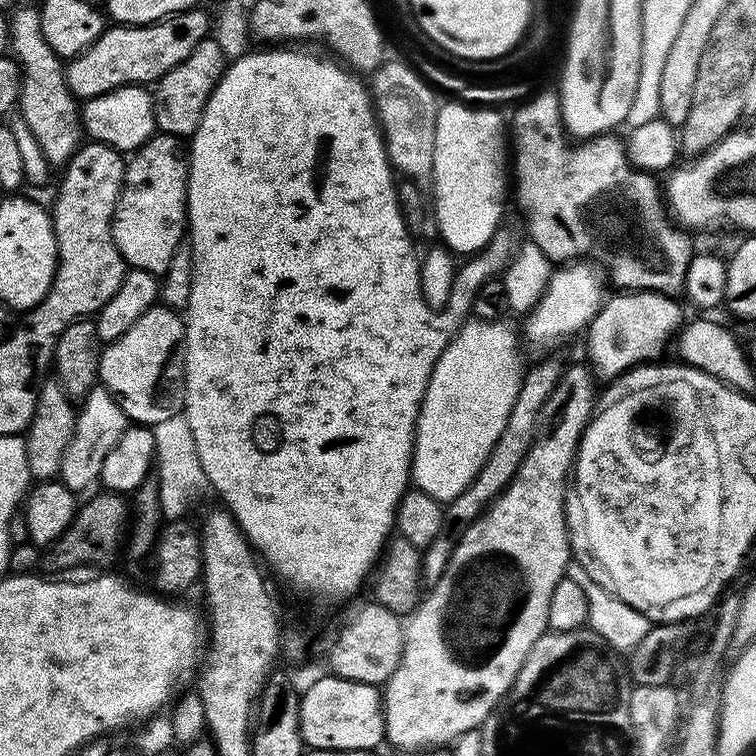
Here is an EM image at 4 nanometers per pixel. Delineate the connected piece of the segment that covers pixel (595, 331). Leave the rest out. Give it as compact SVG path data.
M620 290L601 303L596 316L586 329L588 360L595 379L612 380L624 371L635 369L661 359L664 347L679 333L686 315L680 309L680 300L660 292Z

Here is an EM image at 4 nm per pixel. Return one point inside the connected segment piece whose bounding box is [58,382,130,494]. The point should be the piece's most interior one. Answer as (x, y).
(100, 422)

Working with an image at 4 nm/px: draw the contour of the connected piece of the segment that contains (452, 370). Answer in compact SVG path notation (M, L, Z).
M469 319L456 331L456 337L446 346L446 350L442 350L440 356L437 357L434 370L430 374L430 382L424 391L424 397L420 402L420 413L416 419L416 445L412 448L412 475L410 480L417 489L439 502L450 502L454 498L458 498L458 494L462 494L462 490L466 490L466 486L470 486L470 482L474 482L478 470L482 470L486 458L490 458L490 450L494 450L494 442L498 442L498 437L501 436L502 430L506 426L506 418L510 418L510 410L514 410L514 402L518 398L520 384L524 381L525 369L520 368L520 348L516 345L516 336L518 340L517 329L515 332L510 325L504 323L503 319Z

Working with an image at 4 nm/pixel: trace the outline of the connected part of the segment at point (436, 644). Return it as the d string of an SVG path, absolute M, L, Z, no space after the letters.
M583 363L581 364L572 364L569 368L567 365L561 371L560 380L554 386L550 398L546 398L546 402L542 406L540 422L536 426L536 437L532 440L526 458L522 458L522 466L518 466L512 481L498 493L495 500L484 509L484 513L464 529L464 533L460 535L460 539L457 540L454 550L446 562L446 570L442 570L439 578L429 587L432 589L429 592L427 589L426 595L407 617L404 624L402 658L398 662L394 674L390 674L390 678L382 685L384 734L389 745L392 743L394 747L401 748L404 752L416 752L419 748L419 752L427 749L443 749L455 742L462 734L479 728L486 717L497 711L496 703L503 696L507 697L511 693L514 678L518 674L518 670L522 668L522 662L526 660L526 654L530 654L530 646L534 646L534 642L538 642L541 634L549 631L550 597L554 594L554 586L558 586L558 582L565 579L570 559L570 533L564 506L564 491L567 490L570 477L574 472L576 453L580 450L580 437L586 424L586 415L584 416L583 412L584 403L591 398L592 384L594 385L593 373Z

